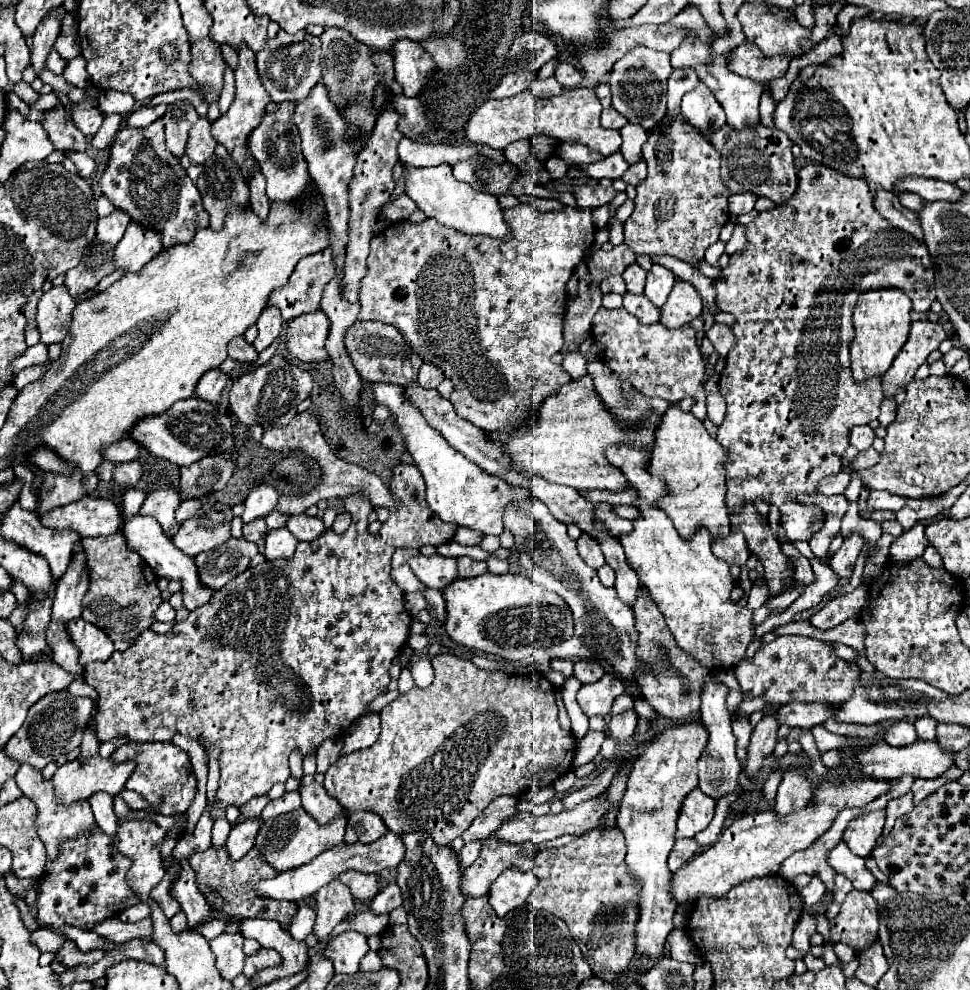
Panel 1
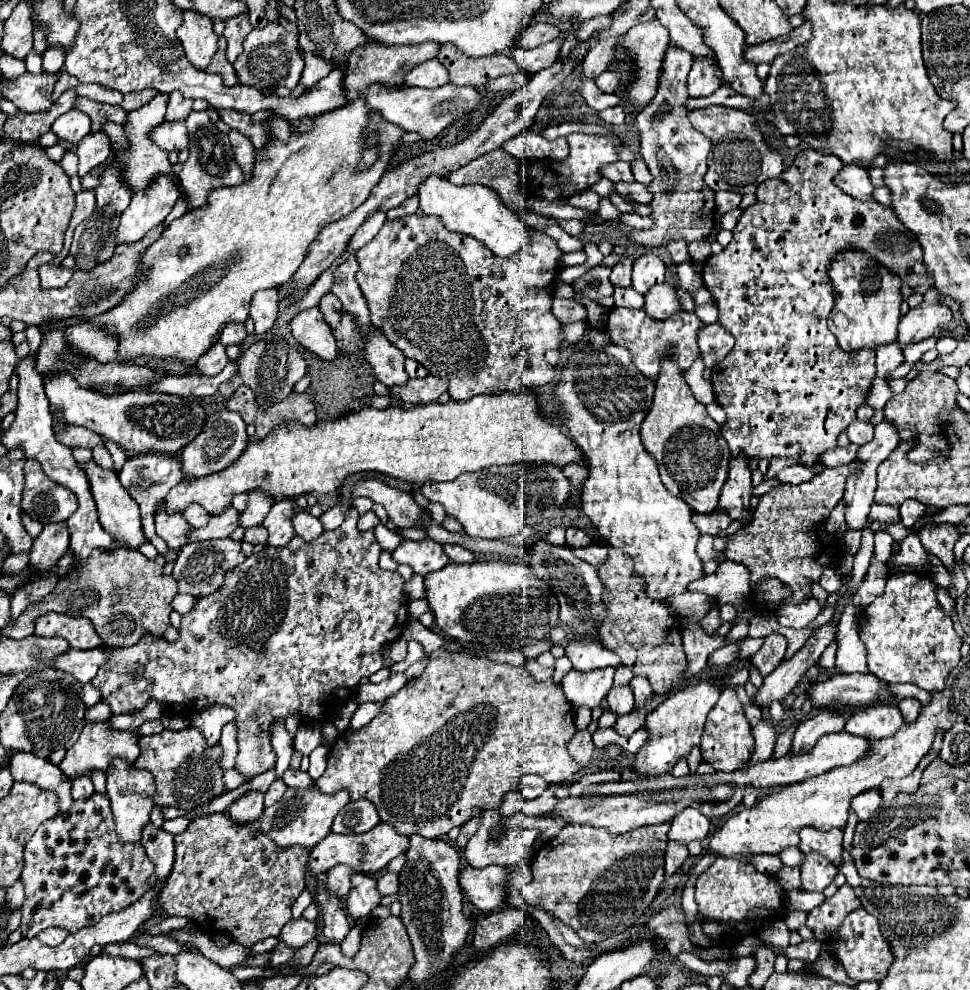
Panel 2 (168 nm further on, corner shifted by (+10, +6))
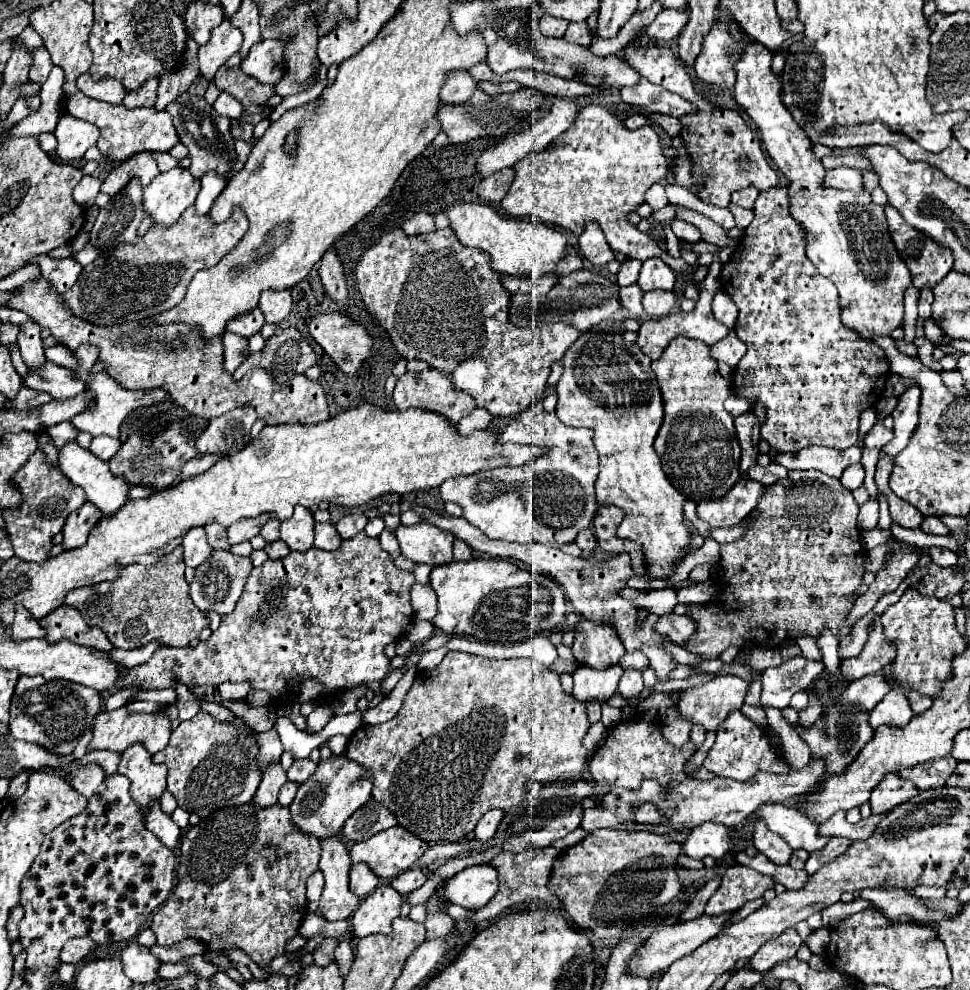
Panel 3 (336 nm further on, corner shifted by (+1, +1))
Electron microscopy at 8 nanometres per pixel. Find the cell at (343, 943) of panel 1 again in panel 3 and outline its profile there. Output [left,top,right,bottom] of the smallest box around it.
[319,833,361,921]

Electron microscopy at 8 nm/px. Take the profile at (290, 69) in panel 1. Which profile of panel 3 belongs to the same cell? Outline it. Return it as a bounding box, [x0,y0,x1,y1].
[241,41,285,85]

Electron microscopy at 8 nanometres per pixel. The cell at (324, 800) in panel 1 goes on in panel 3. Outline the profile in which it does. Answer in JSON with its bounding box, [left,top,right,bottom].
[287,759,317,783]

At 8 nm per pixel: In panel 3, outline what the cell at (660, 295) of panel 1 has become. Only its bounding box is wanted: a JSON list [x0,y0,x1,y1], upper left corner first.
[637,257,675,291]

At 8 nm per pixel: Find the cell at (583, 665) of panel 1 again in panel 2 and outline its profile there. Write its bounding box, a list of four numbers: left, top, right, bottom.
[566,640,620,672]

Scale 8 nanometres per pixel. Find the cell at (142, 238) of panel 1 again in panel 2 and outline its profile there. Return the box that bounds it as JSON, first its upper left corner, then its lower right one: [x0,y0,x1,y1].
[116,176,180,244]

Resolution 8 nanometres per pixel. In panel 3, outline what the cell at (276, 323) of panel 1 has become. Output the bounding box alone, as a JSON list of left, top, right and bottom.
[259,289,291,323]

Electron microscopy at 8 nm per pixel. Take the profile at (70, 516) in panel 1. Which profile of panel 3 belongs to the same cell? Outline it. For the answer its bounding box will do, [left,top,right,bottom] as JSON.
[3,449,87,563]

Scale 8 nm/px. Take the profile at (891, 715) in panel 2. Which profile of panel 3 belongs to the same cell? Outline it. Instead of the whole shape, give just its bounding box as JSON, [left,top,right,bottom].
[871,687,913,729]

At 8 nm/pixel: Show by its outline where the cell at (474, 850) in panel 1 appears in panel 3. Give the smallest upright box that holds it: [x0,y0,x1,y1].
[475,809,505,841]

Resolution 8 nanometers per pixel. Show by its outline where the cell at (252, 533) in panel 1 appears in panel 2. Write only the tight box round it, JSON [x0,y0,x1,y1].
[244,526,268,544]

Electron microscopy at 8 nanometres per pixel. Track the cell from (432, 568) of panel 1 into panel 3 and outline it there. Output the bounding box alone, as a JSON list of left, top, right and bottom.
[395,521,455,567]

